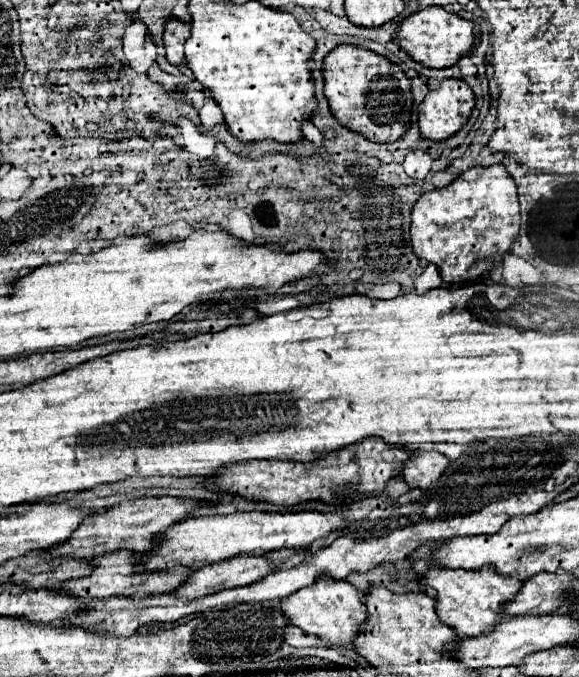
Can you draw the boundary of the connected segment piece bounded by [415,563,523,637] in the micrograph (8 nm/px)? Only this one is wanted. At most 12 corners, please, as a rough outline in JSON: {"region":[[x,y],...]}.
{"region":[[417,563],[461,637],[499,625],[523,583],[493,569]]}

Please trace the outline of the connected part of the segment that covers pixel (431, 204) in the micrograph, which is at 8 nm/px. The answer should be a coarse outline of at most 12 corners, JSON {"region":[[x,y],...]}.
{"region":[[505,165],[471,167],[411,211],[413,253],[475,281],[519,233]]}

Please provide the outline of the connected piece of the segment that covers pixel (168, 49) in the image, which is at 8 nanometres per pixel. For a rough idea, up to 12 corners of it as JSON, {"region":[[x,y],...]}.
{"region":[[169,17],[163,31],[165,57],[185,63],[183,43],[189,23]]}

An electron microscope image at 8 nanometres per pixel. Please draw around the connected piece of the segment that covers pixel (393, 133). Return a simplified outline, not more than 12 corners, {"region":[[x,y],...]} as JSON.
{"region":[[341,43],[323,59],[325,97],[347,129],[381,143],[411,117],[397,63]]}

